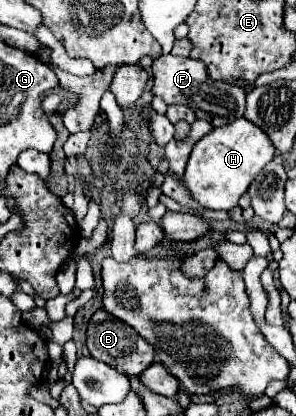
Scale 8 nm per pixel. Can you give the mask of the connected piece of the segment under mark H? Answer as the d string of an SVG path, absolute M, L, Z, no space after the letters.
M240 117L224 127L210 131L194 145L180 181L186 185L192 199L200 203L200 207L230 211L238 205L240 195L248 191L254 177L264 169L274 153L276 149L264 135L264 131L248 119Z

